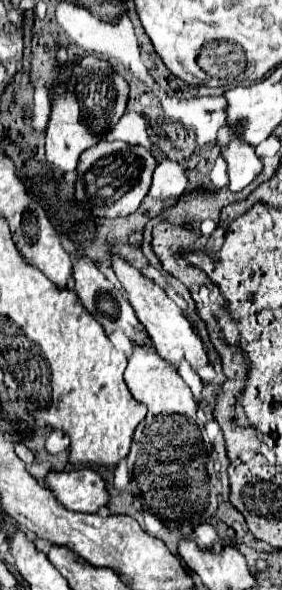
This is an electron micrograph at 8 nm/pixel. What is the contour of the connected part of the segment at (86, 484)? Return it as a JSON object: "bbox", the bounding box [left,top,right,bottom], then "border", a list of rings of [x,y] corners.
{"bbox":[44,468,110,514],"border":[[[90,468],[72,472],[50,472],[44,482],[56,494],[58,502],[74,512],[94,514],[110,502],[106,480]]]}

